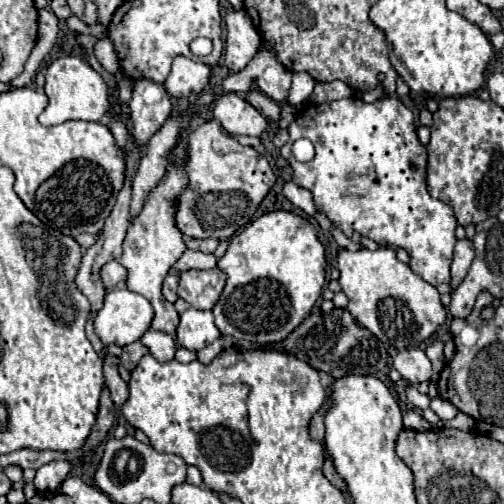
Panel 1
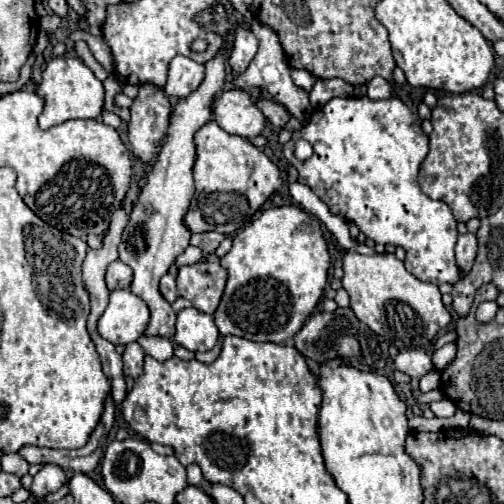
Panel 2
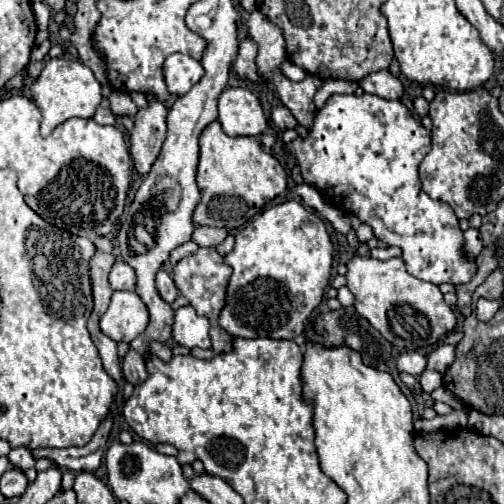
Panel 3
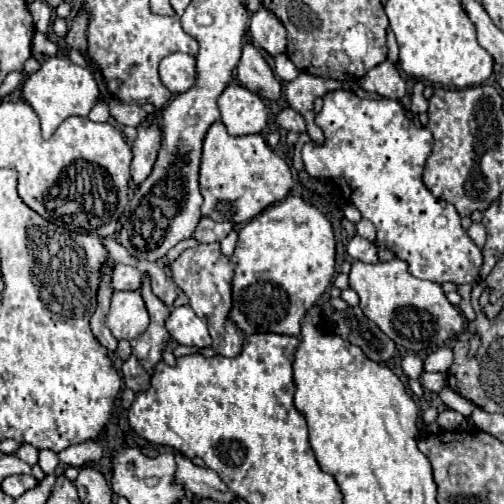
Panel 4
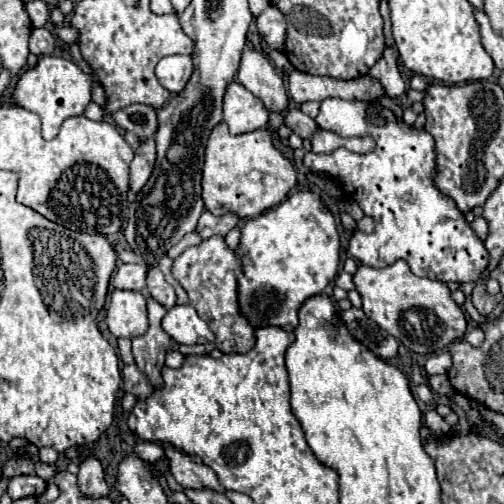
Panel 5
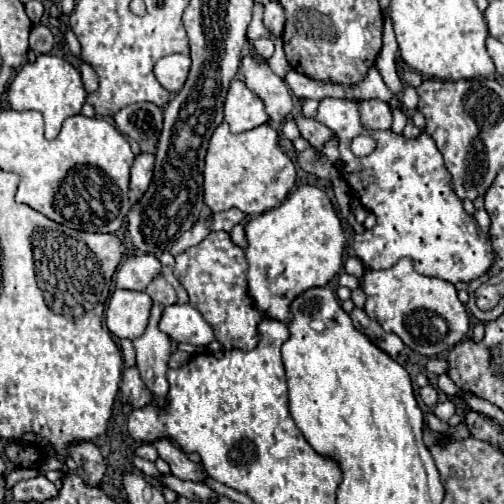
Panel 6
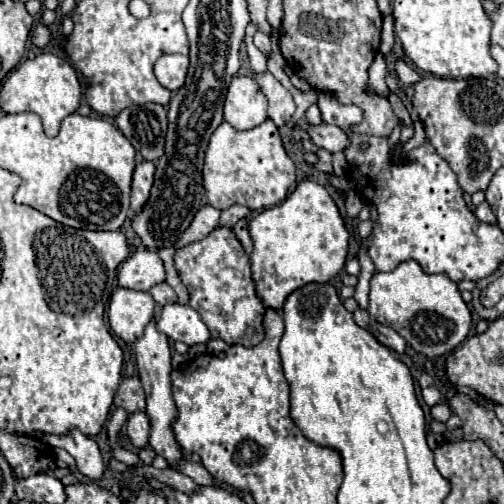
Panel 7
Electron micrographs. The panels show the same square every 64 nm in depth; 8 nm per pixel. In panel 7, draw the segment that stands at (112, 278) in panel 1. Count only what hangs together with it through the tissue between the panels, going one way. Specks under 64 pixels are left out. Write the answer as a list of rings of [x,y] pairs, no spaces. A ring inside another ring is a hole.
[[[138,250],[118,268],[118,284],[132,290],[148,292],[152,286],[164,282],[164,264],[152,250]]]

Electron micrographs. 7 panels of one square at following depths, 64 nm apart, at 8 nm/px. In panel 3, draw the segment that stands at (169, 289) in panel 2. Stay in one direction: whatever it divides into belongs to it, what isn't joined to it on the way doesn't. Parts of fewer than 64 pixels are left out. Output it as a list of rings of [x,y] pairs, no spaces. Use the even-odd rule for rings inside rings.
[[[164,270],[156,272],[156,290],[162,296],[162,300],[168,304],[172,304],[178,298],[178,288],[176,288],[174,280],[170,278],[170,274]]]

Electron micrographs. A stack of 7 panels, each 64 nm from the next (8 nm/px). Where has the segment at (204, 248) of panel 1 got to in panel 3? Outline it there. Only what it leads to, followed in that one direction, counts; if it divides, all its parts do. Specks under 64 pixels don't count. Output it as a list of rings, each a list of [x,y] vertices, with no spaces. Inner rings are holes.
[[[196,226],[194,234],[192,234],[192,240],[198,244],[198,246],[218,246],[224,238],[228,236],[228,228],[212,228],[212,226]]]

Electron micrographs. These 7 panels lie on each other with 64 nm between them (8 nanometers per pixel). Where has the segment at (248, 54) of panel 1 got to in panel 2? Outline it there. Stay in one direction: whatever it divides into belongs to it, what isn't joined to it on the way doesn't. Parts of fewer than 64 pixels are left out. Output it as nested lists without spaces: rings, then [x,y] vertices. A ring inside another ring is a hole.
[[[246,26],[236,28],[234,44],[232,44],[230,58],[228,58],[230,68],[232,68],[236,74],[244,72],[244,68],[248,68],[248,64],[252,62],[256,50],[258,50],[258,40],[256,40],[256,36],[252,34],[252,30],[246,28]]]

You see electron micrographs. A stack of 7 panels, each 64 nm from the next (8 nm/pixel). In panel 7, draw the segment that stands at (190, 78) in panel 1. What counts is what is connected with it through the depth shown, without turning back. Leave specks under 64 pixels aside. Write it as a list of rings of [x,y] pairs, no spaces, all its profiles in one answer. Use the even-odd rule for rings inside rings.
[[[164,54],[154,64],[154,74],[158,82],[170,92],[178,90],[184,84],[186,70],[188,70],[188,56],[182,54]]]

